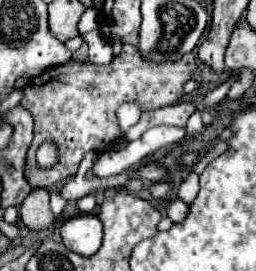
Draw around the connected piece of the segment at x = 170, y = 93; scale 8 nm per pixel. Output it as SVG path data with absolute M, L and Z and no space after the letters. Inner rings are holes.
M128 43L122 45L120 55L116 55L108 65L94 65L90 61L70 59L68 63L48 67L44 73L40 73L40 77L28 81L22 87L24 97L20 105L28 109L34 119L34 141L28 149L26 159L28 183L32 187L50 189L56 187L58 183L64 183L68 177L76 175L78 165L88 151L104 153L112 149L114 139L120 133L116 109L124 101L138 101L144 111L174 105L184 97L184 83L194 77L196 67L198 61L192 53L184 55L176 63L148 65L148 61L140 61L136 47ZM46 139L56 141L60 153L60 163L48 171L40 169L34 159L34 151Z

